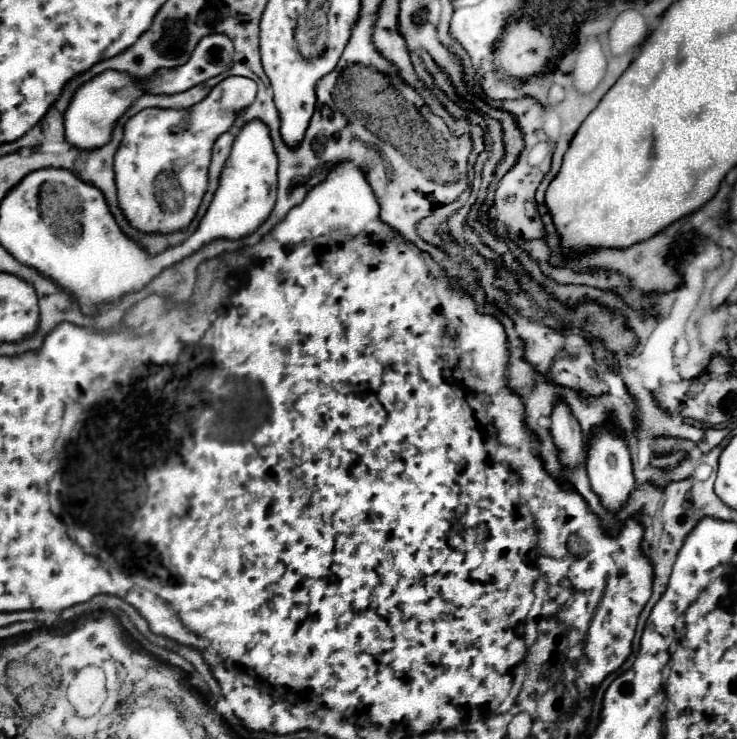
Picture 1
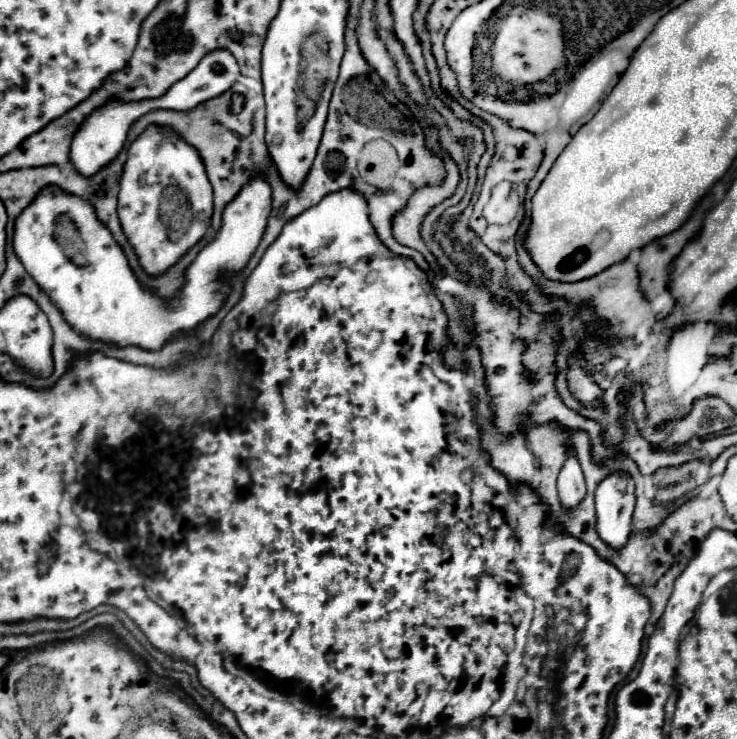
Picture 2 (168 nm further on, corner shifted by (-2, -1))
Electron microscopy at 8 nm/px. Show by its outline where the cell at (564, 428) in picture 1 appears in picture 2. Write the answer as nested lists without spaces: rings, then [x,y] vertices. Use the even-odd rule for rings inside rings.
[[[570,451],[566,465],[562,467],[558,475],[558,497],[566,509],[576,509],[576,505],[584,501],[584,493],[586,493],[584,475],[582,475],[578,459]]]

